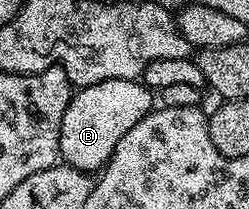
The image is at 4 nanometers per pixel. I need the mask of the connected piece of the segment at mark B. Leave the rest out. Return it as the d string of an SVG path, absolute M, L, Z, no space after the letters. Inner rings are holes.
M111 79L79 88L62 117L60 159L80 171L99 172L110 161L118 141L122 141L153 107L153 92L134 79Z

